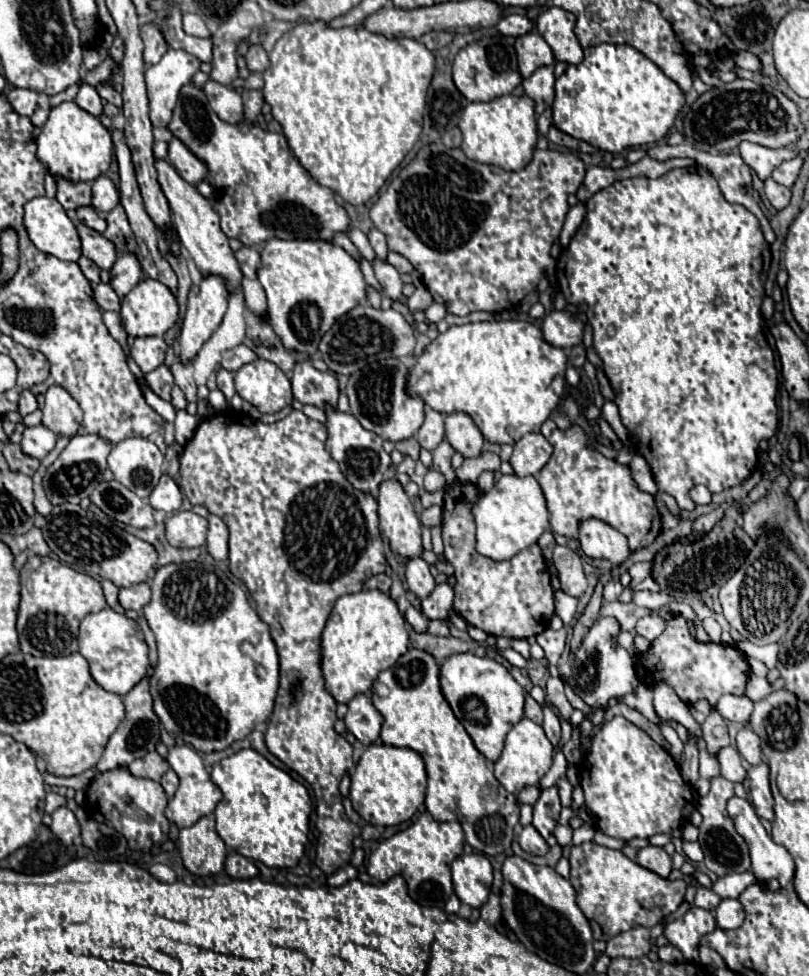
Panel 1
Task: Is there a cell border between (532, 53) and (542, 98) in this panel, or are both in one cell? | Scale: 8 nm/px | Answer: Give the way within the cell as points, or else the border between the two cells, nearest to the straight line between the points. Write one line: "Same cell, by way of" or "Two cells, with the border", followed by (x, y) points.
Two cells, with the border (522, 80), (528, 79), (537, 69), (539, 69), (539, 67), (553, 66)

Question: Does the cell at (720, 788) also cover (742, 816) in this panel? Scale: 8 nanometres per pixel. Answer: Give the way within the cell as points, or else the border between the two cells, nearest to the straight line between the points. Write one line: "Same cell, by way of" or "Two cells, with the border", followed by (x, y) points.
Two cells, with the border (734, 796), (728, 800), (727, 811), (729, 817), (733, 820), (737, 833), (747, 842), (751, 870)

